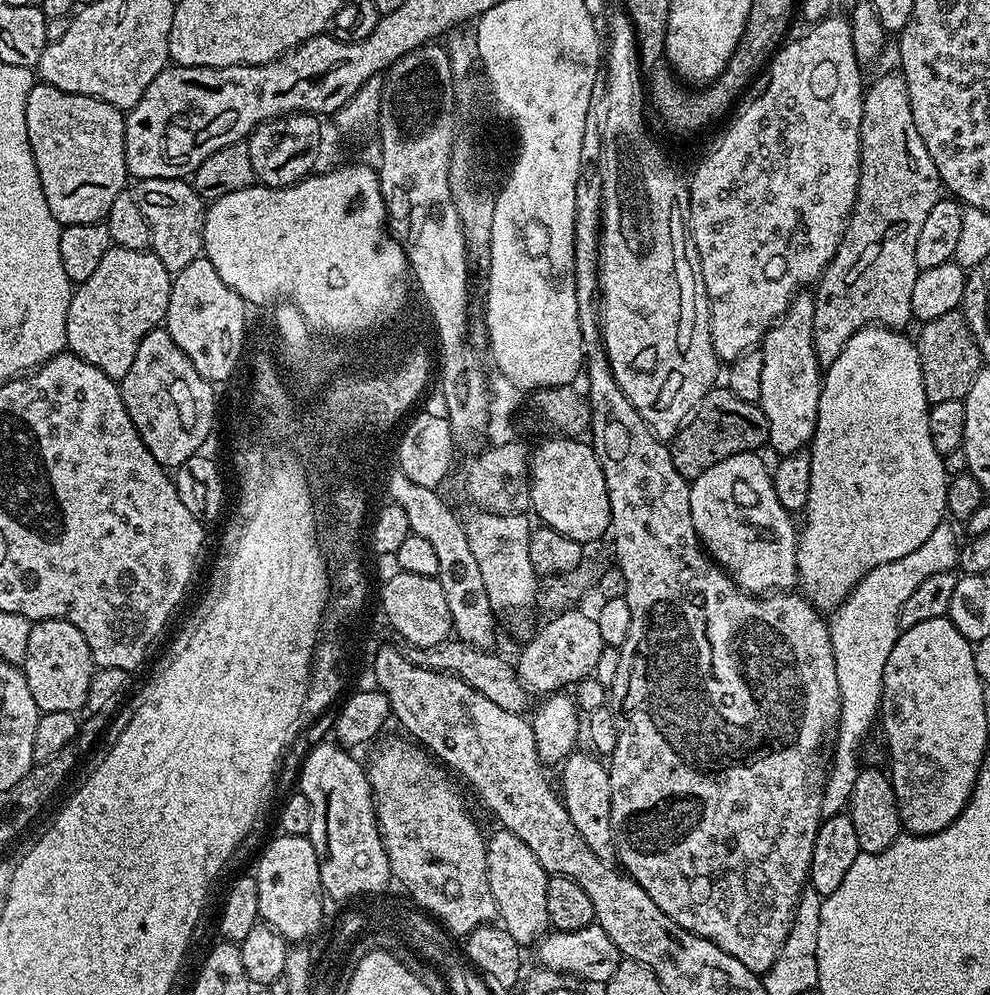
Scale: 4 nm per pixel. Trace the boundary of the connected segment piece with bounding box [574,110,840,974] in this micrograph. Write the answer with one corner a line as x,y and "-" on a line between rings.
599,111
589,112
586,118
586,134
582,138
582,166
578,174
576,187
576,217
574,218
574,262
576,263
576,297
578,298
578,326
582,330
582,346
584,347
583,375
588,375
586,395
592,427
590,443
598,458
598,466
602,466
602,478
606,478
606,490
610,498
610,514
612,526
610,540
616,543
615,563
622,570
622,578
626,578
626,594
623,603
628,604
628,629
624,632
624,641
618,644
618,674
610,689
610,700
614,705
616,733
618,742
614,742
614,750
607,761
608,777
610,778
610,818
616,843
616,860
619,867
627,875
650,894
650,898
678,926
690,930
695,936
714,942
726,954
738,958
746,970
757,974
765,974
774,966
790,934
795,920
796,907
800,896
809,883
808,871
814,854
814,842
820,829
820,794
822,791
820,760
816,751
824,744
824,731
831,729
840,718
840,695
838,694
838,670
834,670
834,654
832,639
828,633
828,624
820,618
821,613
808,603
803,595
797,594
764,594
756,595
739,588
732,577
704,551
698,534
694,530
694,518
690,518
690,484
689,481
674,470
672,453
669,445
650,431
648,423
634,410
630,398
622,394
622,386
614,378
614,370
608,361
604,349
604,336
600,333
600,305
598,293
600,290
600,211
602,210
602,178
600,177
600,121

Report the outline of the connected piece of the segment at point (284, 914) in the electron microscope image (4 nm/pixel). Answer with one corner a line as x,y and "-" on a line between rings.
307,836
276,837
264,848
254,869
258,886
260,920
270,925
289,942
308,940
320,932
324,924
324,887
318,874
318,854

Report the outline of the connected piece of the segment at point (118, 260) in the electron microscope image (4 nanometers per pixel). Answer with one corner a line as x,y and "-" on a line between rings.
110,246
106,254
102,254
102,262
98,262
94,274
75,285
70,306
66,314
66,345
67,351
73,352
78,358
90,362
90,366
98,366
102,374
111,380
119,381
126,374
130,374
130,366
134,362
134,354
138,354
138,342
150,334
150,330
161,327
164,315
170,306
170,286
173,273
162,266
162,258
153,252
139,252

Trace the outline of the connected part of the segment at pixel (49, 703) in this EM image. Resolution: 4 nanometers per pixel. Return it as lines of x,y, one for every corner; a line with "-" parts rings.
50,618
33,623
22,671
26,686
30,686
30,694
41,712
79,713
87,705
94,671
92,655
86,638
82,638
82,630
70,621

